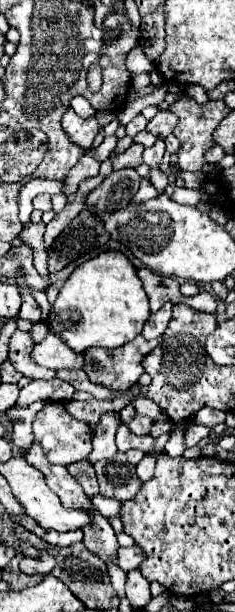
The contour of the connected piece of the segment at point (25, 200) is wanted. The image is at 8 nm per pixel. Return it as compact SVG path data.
M29 180L25 182L25 188L19 194L19 220L23 224L29 222L29 214L31 214L31 200L37 194L59 194L61 192L61 182L43 182L43 180Z

